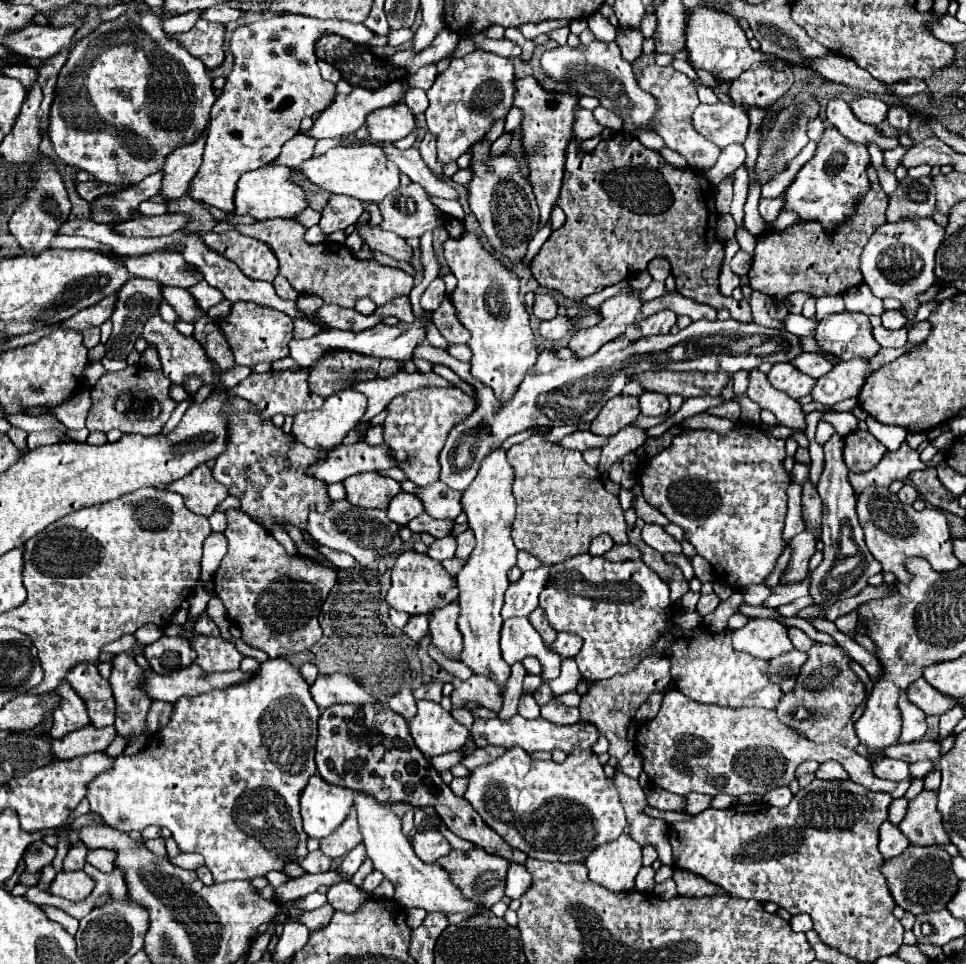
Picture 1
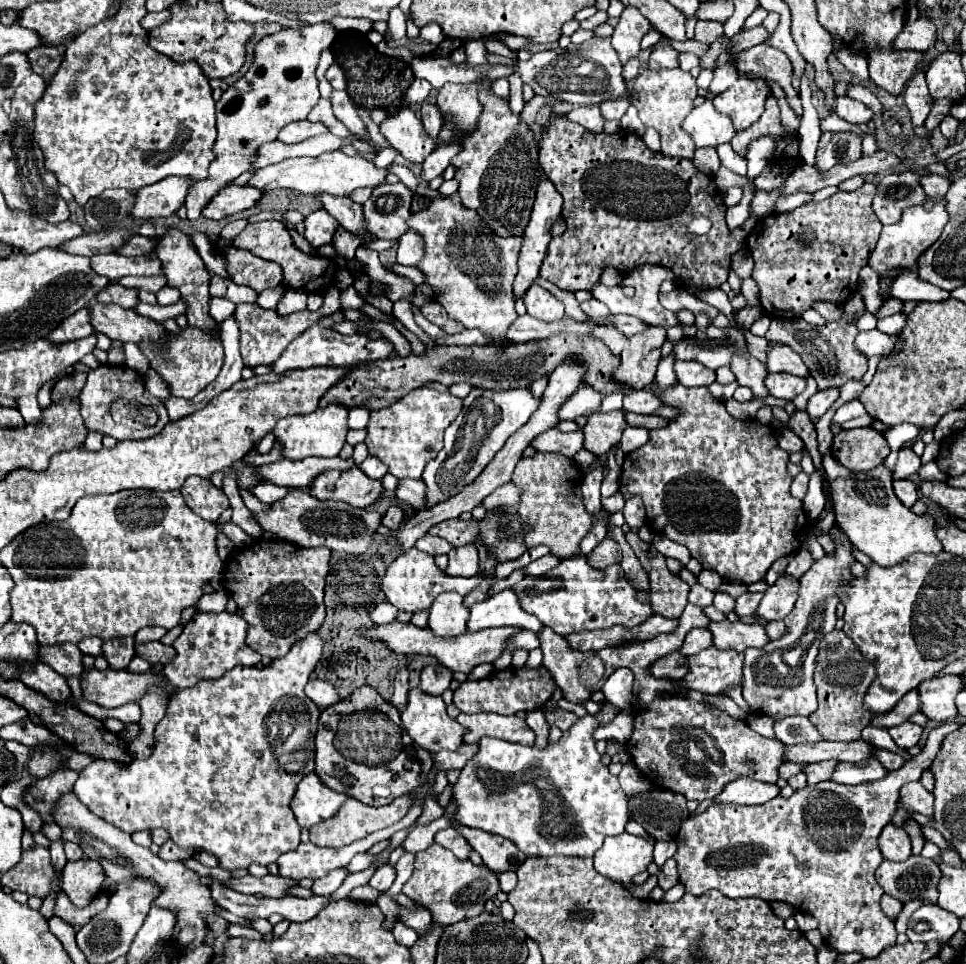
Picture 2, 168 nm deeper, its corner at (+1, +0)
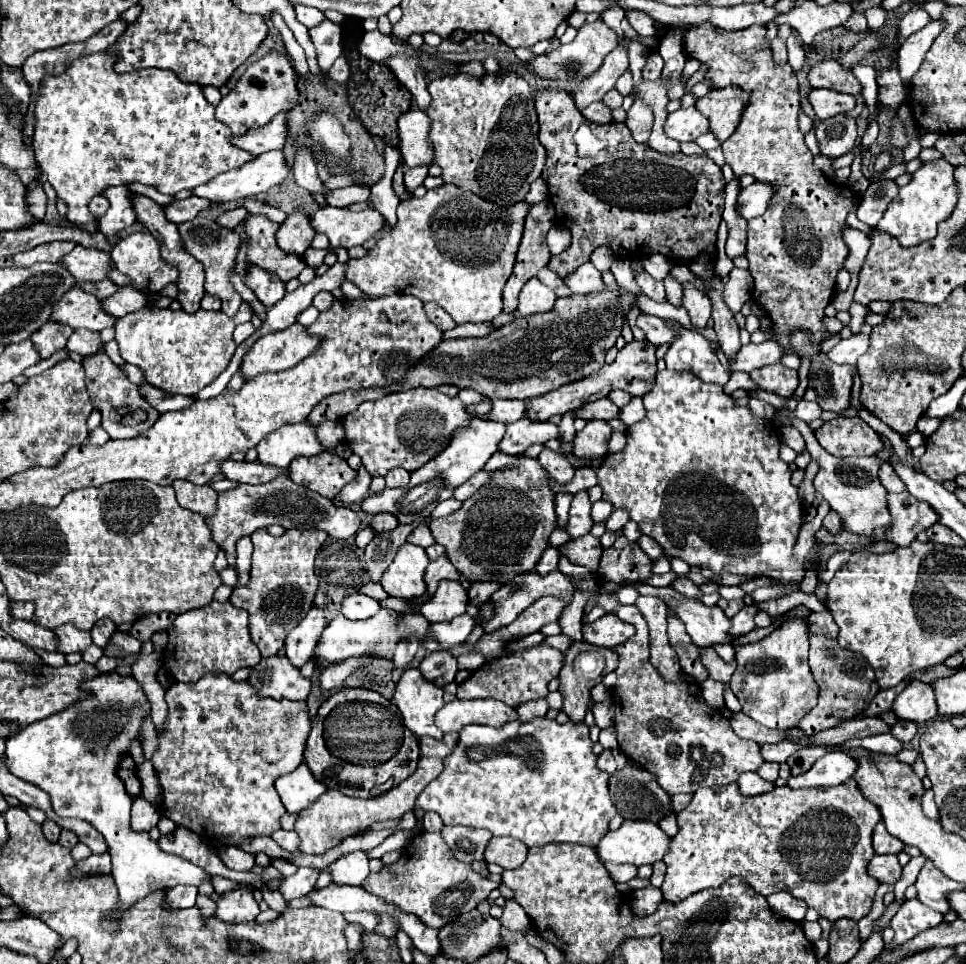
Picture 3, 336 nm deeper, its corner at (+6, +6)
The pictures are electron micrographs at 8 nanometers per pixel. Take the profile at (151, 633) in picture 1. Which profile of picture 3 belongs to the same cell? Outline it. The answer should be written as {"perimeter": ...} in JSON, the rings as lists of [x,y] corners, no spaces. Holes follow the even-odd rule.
{"perimeter":[[[105,619],[105,621],[99,621],[93,629],[91,629],[91,637],[93,637],[93,643],[97,645],[97,647],[101,647],[101,649],[105,649],[107,647],[107,643],[109,643],[109,639],[111,639],[111,635],[117,631],[117,625],[113,623],[113,621],[109,621],[109,619]]]}

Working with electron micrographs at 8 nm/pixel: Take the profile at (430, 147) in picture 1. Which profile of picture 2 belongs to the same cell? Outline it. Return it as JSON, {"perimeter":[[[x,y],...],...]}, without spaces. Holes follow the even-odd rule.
{"perimeter":[[[424,101],[420,107],[420,115],[422,115],[422,123],[424,123],[428,135],[436,141],[436,137],[442,129],[442,113],[438,111],[438,105]]]}

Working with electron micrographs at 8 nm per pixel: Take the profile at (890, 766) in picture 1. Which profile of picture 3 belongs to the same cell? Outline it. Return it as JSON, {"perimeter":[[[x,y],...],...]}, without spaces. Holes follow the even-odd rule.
{"perimeter":[[[825,753],[807,773],[789,777],[787,785],[791,789],[801,787],[833,787],[851,779],[857,771],[857,761],[847,753]]]}

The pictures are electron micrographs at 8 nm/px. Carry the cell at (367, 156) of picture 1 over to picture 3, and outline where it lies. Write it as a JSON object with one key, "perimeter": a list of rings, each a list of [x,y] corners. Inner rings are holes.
{"perimeter":[[[269,151],[269,153],[263,153],[259,155],[255,161],[249,161],[249,165],[243,165],[241,169],[233,169],[229,173],[221,173],[217,175],[213,181],[197,187],[193,191],[193,195],[199,195],[199,197],[205,197],[213,203],[225,203],[225,201],[233,201],[233,199],[245,199],[245,197],[253,197],[257,193],[265,193],[269,191],[271,187],[283,183],[287,177],[293,175],[293,167],[287,163],[285,159],[285,153],[283,151]]]}

